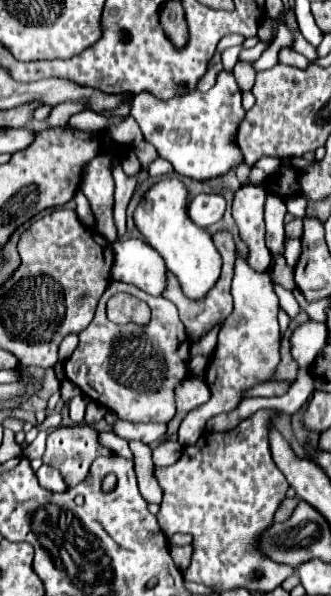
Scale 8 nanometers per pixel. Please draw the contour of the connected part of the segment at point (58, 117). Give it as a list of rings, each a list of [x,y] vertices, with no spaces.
[[[64,101],[60,105],[54,107],[52,115],[48,117],[48,123],[52,127],[58,127],[58,125],[66,125],[68,119],[74,115],[74,113],[80,113],[80,111],[86,111],[88,105],[84,101]]]

